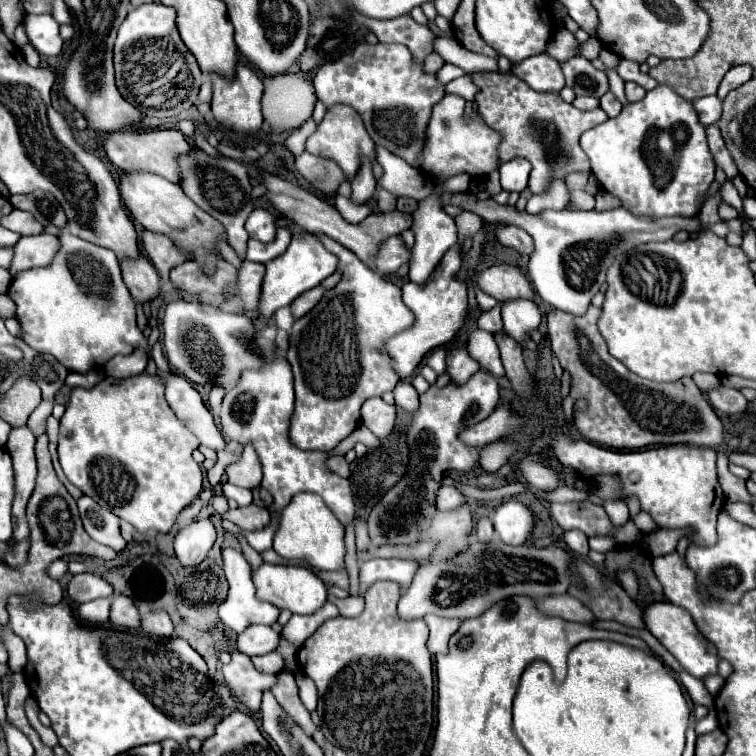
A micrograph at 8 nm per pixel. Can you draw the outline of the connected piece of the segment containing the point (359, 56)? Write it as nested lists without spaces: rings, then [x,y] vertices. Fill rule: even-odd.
[[[362,42],[350,54],[318,68],[312,84],[316,90],[316,98],[326,106],[326,110],[330,110],[334,104],[352,106],[362,116],[366,132],[370,134],[370,138],[374,140],[376,146],[384,146],[392,154],[406,160],[410,166],[420,168],[420,156],[422,156],[422,148],[424,148],[424,140],[426,140],[430,108],[444,96],[444,84],[436,78],[436,74],[424,72],[422,64],[418,64],[414,60],[412,52],[406,46],[402,46],[402,44],[372,46],[368,42]]]

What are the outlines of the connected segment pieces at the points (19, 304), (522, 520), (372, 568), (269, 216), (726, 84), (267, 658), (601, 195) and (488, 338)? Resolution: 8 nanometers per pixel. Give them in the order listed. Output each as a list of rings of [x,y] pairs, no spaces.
[[[60,228],[60,250],[52,264],[20,272],[6,294],[16,304],[20,338],[34,350],[56,356],[72,372],[100,370],[116,354],[128,356],[136,346],[146,348],[114,252],[80,240],[66,228]]]
[[[506,500],[494,508],[492,524],[504,544],[524,544],[532,530],[532,512],[516,500]]]
[[[374,558],[368,560],[360,566],[360,586],[358,586],[358,596],[364,596],[370,584],[378,580],[390,580],[400,584],[400,588],[408,588],[412,578],[418,572],[418,562],[416,560],[402,560],[402,558]]]
[[[264,208],[254,210],[250,214],[250,218],[246,220],[248,236],[252,240],[258,240],[258,242],[270,242],[270,240],[274,240],[274,236],[276,236],[274,220],[276,220],[276,214],[274,212],[268,212]]]
[[[750,64],[732,66],[732,68],[726,72],[726,76],[722,78],[722,82],[720,82],[718,98],[720,98],[720,100],[724,100],[724,98],[726,98],[726,94],[728,94],[730,90],[734,90],[734,88],[742,86],[744,82],[748,82],[748,80],[752,78],[752,72],[754,72],[754,68],[752,68]]]
[[[270,652],[264,656],[252,656],[250,660],[260,672],[266,672],[266,674],[276,674],[276,672],[284,670],[284,662],[282,662],[280,654],[276,654],[276,652]]]
[[[598,192],[596,194],[596,210],[606,210],[606,208],[618,208],[618,198],[608,196],[608,192]]]
[[[474,328],[468,334],[466,340],[466,350],[470,354],[470,358],[474,358],[482,370],[494,374],[494,376],[504,376],[504,368],[500,362],[500,352],[496,342],[492,340],[492,334],[480,328]]]

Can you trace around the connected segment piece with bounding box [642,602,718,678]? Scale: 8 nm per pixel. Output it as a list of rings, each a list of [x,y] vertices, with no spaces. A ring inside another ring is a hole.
[[[652,602],[652,604],[644,606],[642,620],[644,620],[646,628],[664,644],[664,648],[670,654],[674,654],[674,658],[678,658],[678,662],[694,678],[704,678],[704,676],[716,674],[716,666],[718,666],[716,648],[698,632],[694,622],[690,620],[690,616],[682,608],[678,608],[678,606],[670,604],[670,602]]]

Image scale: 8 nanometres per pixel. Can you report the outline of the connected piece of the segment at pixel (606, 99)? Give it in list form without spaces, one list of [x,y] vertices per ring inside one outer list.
[[[606,92],[606,94],[600,98],[600,106],[602,106],[602,110],[604,110],[610,118],[618,116],[620,110],[622,110],[622,104],[616,100],[616,96],[614,96],[612,92]]]

